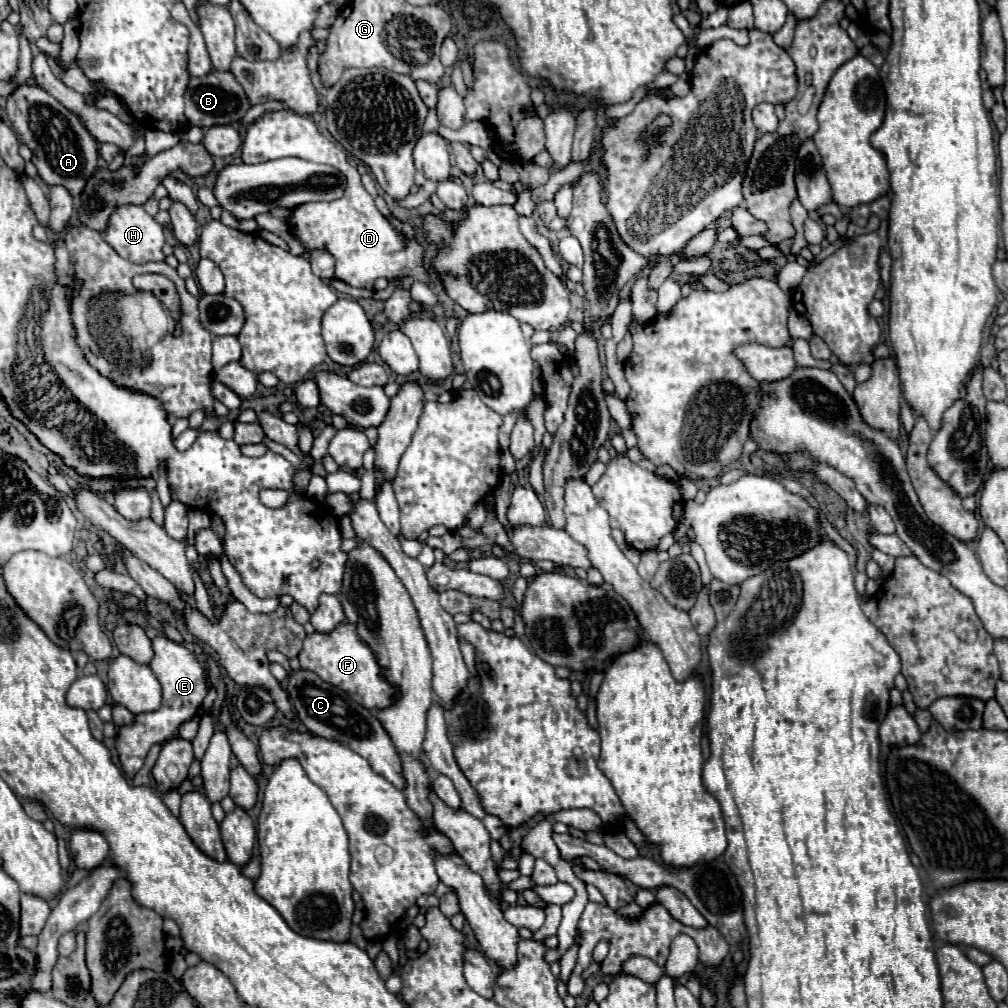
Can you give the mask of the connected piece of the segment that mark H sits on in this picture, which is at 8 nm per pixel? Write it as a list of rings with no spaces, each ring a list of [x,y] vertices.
[[[122,206],[112,214],[104,240],[130,262],[164,260],[164,228],[142,206]]]

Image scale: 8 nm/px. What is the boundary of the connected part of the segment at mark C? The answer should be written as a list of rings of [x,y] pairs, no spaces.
[[[304,668],[292,670],[288,674],[286,692],[288,692],[288,698],[294,706],[294,710],[296,710],[298,720],[310,732],[314,732],[322,738],[338,740],[340,744],[348,746],[350,750],[354,750],[356,754],[366,758],[370,762],[370,766],[378,774],[382,774],[388,782],[392,782],[396,788],[400,788],[400,790],[404,788],[404,778],[400,778],[400,756],[396,754],[396,748],[392,746],[386,730],[382,728],[382,724],[376,720],[376,716],[368,708],[354,702],[338,686],[324,682],[318,674],[304,670]]]

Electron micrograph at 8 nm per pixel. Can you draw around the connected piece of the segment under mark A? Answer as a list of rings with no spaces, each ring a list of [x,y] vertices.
[[[20,84],[12,90],[6,98],[6,118],[18,138],[32,150],[32,162],[40,178],[46,184],[62,184],[72,190],[72,196],[78,196],[98,162],[98,142],[82,122],[38,84]]]

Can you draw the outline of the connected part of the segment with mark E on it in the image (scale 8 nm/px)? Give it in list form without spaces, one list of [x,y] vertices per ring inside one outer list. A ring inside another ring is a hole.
[[[164,636],[154,638],[152,646],[154,646],[154,658],[150,660],[150,668],[156,674],[158,682],[162,684],[162,704],[154,712],[136,714],[132,724],[118,728],[116,750],[120,754],[120,766],[128,778],[134,778],[134,774],[144,766],[144,758],[154,744],[166,744],[172,738],[176,738],[178,728],[198,714],[208,692],[204,668],[194,652],[190,652],[184,644],[172,642]]]

